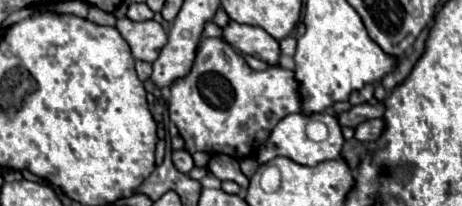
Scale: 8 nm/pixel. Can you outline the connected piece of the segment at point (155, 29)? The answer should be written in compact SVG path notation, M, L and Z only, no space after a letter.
M120 18L116 22L116 28L128 42L132 56L136 60L154 62L166 44L166 32L156 20L132 22L128 18Z

